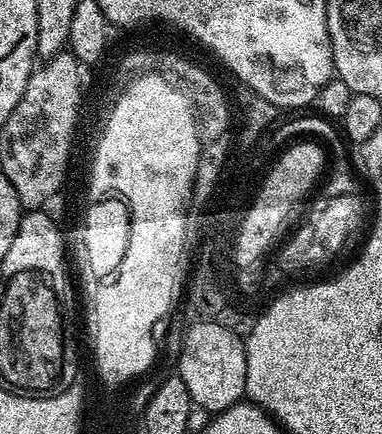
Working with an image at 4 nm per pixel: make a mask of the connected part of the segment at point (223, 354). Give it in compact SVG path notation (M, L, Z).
M198 325L198 329L190 332L190 341L186 341L186 353L182 356L182 367L176 371L181 377L184 387L188 387L188 395L195 406L207 409L207 414L223 413L228 407L239 404L246 397L244 391L244 362L242 361L242 345L238 345L235 337L230 337L226 329L214 329L214 325Z

